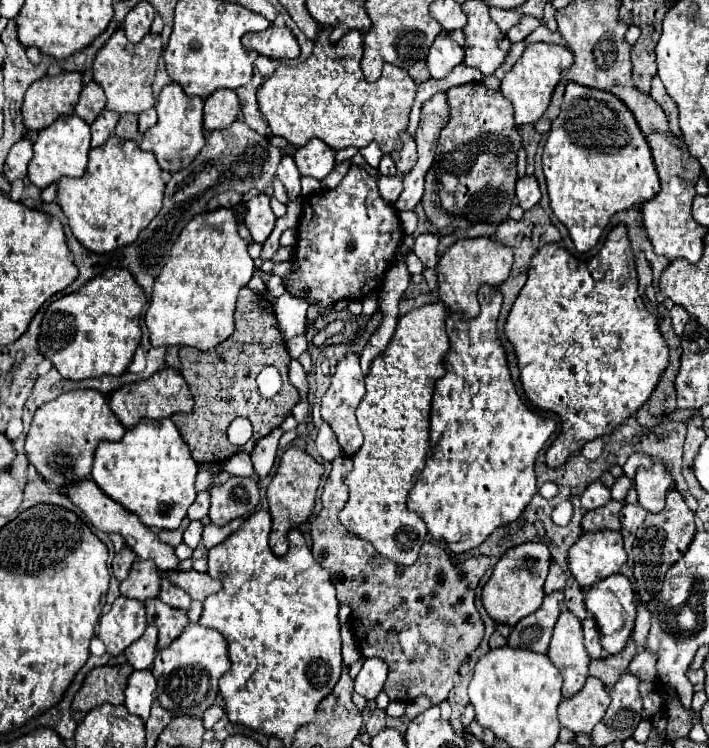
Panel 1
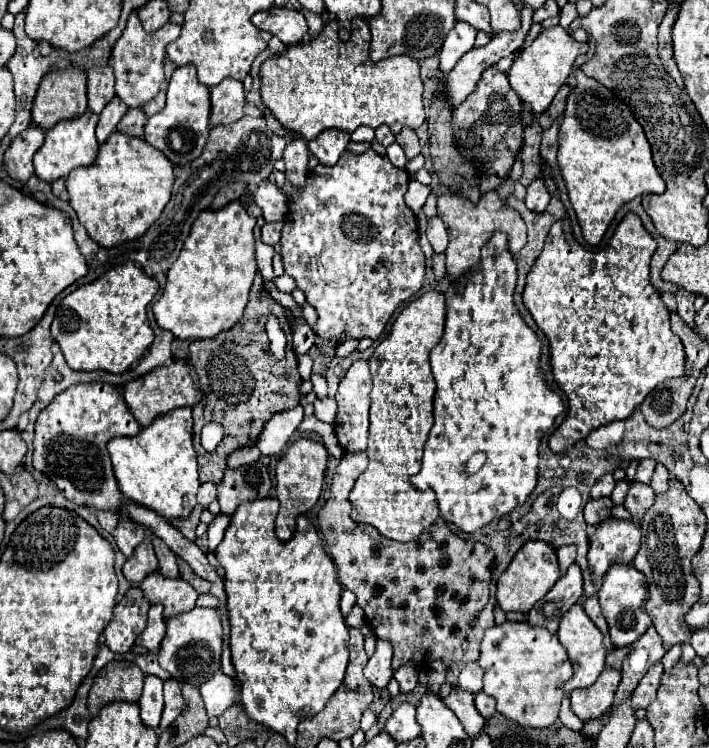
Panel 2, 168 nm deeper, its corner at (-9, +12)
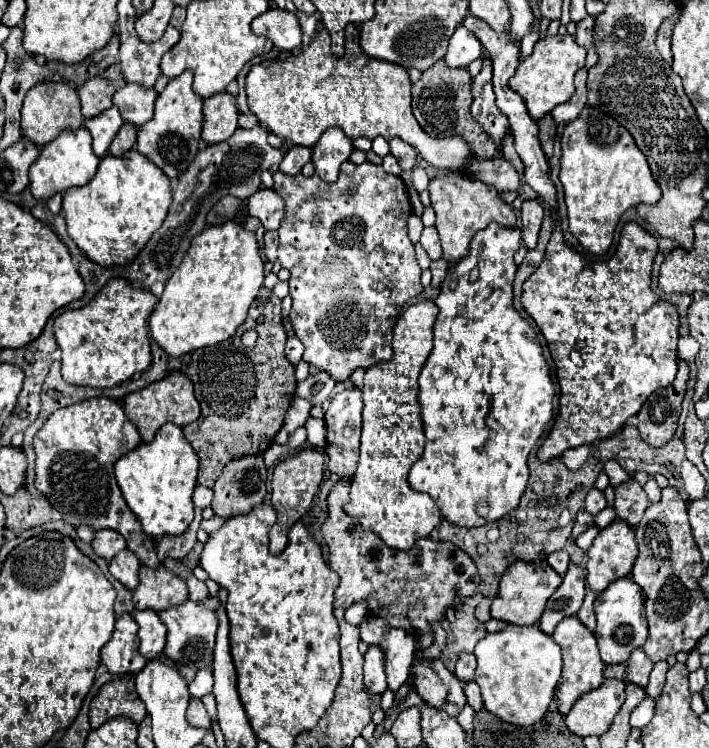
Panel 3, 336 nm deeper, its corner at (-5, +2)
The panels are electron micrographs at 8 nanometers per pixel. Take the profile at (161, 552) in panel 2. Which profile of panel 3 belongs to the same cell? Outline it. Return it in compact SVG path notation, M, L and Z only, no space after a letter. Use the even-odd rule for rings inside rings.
M91 398L65 406L47 418L33 440L37 452L35 488L45 494L67 524L117 530L127 540L127 548L133 550L145 566L157 570L161 562L155 542L143 534L139 522L135 522L135 516L127 510L113 474L113 462L139 444L137 426L125 416L119 402L111 398Z

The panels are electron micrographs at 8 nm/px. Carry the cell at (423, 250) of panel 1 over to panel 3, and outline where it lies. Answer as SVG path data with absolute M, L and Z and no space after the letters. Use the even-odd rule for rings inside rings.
M425 228L419 242L421 242L421 246L425 248L425 252L429 254L431 260L441 258L441 244L439 244L439 234L437 234L435 228Z

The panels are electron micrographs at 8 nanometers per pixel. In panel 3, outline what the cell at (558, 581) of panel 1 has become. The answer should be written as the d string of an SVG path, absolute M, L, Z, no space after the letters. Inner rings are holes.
M557 550L553 554L547 556L547 562L551 564L551 568L559 574L559 576L565 576L567 572L567 566L569 566L569 554L565 550Z

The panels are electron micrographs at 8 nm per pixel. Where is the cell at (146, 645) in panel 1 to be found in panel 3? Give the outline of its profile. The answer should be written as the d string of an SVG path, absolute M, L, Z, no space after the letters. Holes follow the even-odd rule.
M135 610L133 618L139 624L139 652L147 660L155 660L165 648L165 624L155 610Z

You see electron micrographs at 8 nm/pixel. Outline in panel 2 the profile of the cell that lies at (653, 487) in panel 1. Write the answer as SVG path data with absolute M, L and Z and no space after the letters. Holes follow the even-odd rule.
M661 464L655 466L655 472L653 472L653 480L651 480L651 488L661 494L661 492L667 492L667 482L669 482L669 470Z

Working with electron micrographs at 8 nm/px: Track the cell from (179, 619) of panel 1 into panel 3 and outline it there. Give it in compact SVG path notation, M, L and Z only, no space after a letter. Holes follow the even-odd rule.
M141 566L139 578L141 582L133 592L135 610L151 608L155 612L163 612L171 606L179 606L189 600L187 584L163 566L159 570Z

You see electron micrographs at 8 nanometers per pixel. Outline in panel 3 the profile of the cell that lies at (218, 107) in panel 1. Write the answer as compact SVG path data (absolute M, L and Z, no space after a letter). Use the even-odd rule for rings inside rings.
M219 92L207 98L203 104L203 114L205 114L205 124L201 138L207 144L223 142L239 128L237 124L239 110L235 106L235 96L229 92Z

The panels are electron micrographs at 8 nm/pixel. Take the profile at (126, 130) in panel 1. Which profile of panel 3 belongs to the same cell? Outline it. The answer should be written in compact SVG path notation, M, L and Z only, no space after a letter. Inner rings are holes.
M125 122L119 130L119 134L115 136L115 140L111 142L109 146L109 154L113 156L119 156L131 148L135 148L135 142L137 142L137 126L131 126L129 122Z

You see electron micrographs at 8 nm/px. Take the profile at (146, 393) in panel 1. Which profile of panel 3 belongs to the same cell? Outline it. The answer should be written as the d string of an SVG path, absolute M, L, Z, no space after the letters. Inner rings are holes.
M169 372L163 380L151 382L143 390L131 392L123 400L123 408L125 408L127 418L131 422L135 422L143 442L151 442L151 438L159 430L159 426L163 426L165 422L173 422L177 426L185 426L185 424L195 422L199 418L199 414L201 414L199 402L197 402L195 392L193 392L193 384L183 372Z

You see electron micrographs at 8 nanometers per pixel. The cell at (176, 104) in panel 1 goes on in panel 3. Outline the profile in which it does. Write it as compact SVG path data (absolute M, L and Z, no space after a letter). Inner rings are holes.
M185 70L181 76L169 80L165 90L159 94L155 102L155 114L149 122L139 128L137 134L137 150L143 156L149 156L169 178L175 178L187 168L201 142L203 128L203 100L193 92L193 72Z

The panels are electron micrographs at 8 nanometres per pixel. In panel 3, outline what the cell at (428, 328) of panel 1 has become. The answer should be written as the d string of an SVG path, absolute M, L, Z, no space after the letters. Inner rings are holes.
M433 300L411 304L393 328L393 358L371 366L365 374L361 458L351 478L351 500L343 508L349 516L359 518L363 530L371 530L397 550L411 548L417 538L429 536L441 522L441 512L431 496L413 492L407 482L411 466L421 458L425 448L417 378L433 348L435 318L437 306Z

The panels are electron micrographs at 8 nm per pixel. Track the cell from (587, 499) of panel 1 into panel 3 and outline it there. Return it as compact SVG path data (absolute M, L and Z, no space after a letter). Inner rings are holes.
M591 488L589 494L587 494L587 498L585 498L585 510L591 512L591 514L599 514L605 506L607 506L607 500L605 500L603 490Z

